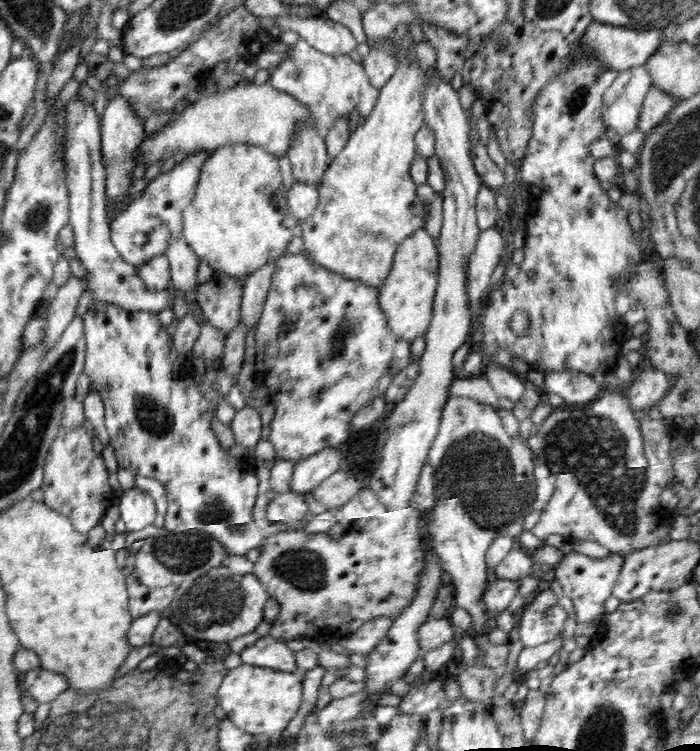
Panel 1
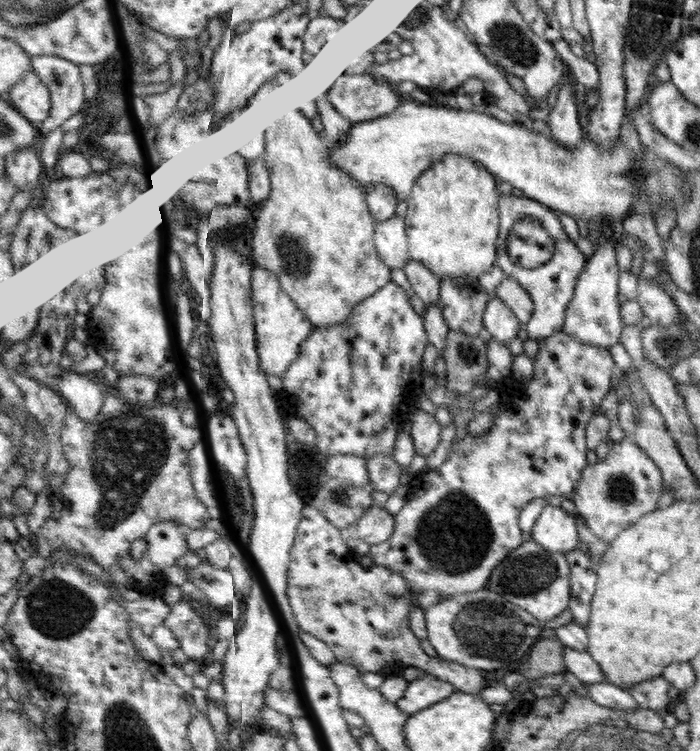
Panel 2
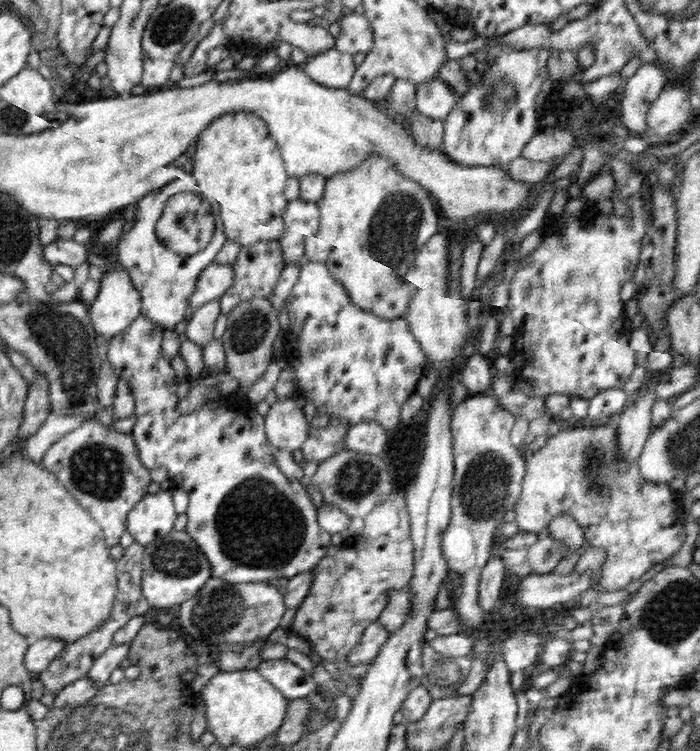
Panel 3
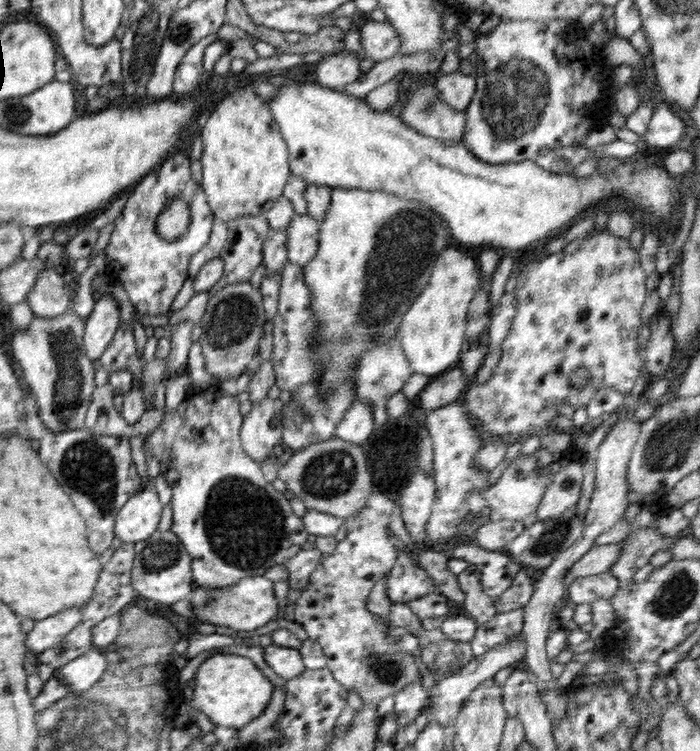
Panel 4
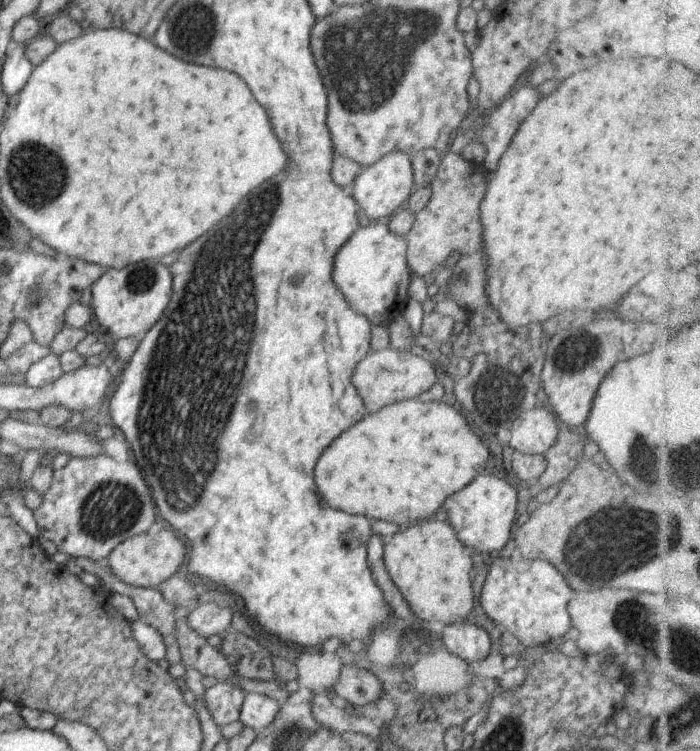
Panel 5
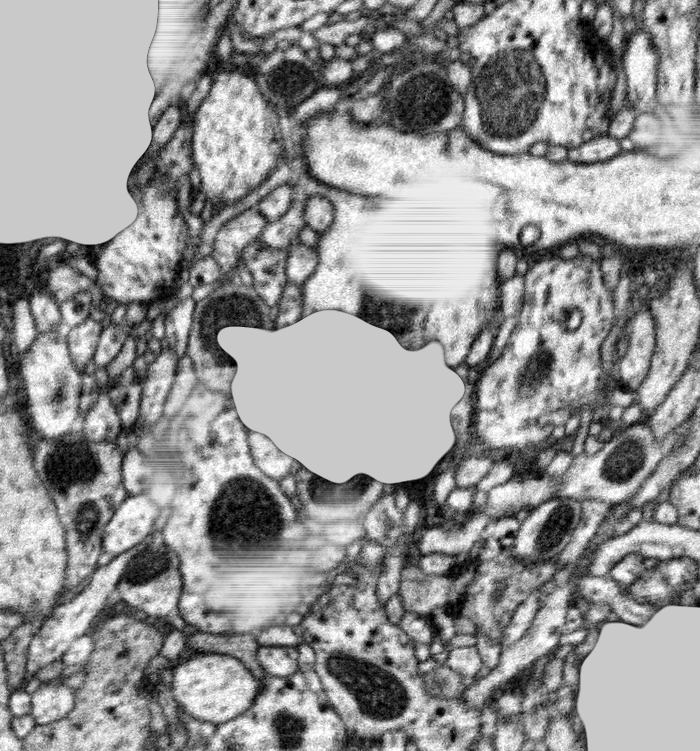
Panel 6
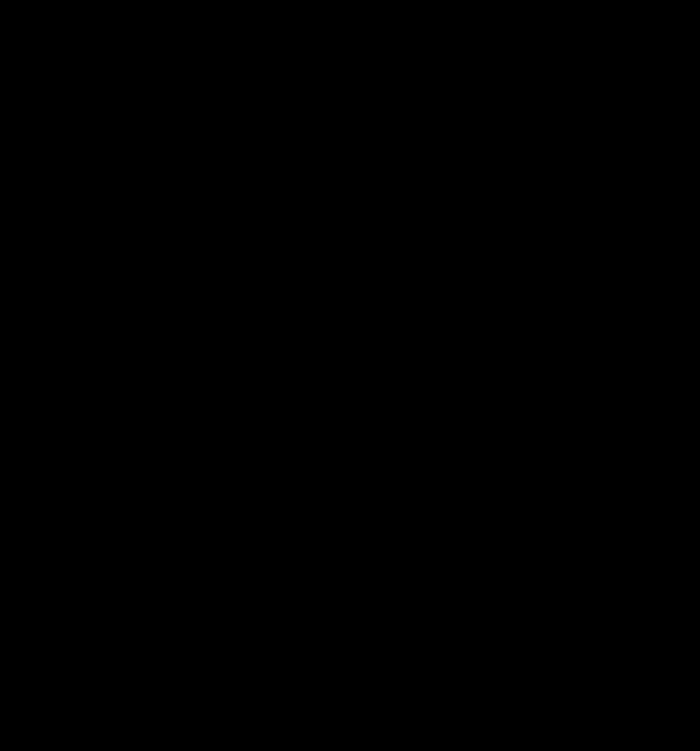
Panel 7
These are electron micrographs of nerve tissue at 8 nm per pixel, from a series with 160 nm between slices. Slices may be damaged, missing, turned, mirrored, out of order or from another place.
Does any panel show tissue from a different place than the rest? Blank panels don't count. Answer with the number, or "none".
5

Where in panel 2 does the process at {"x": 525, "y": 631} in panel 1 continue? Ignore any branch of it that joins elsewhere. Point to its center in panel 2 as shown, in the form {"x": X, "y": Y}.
{"x": 182, "y": 620}

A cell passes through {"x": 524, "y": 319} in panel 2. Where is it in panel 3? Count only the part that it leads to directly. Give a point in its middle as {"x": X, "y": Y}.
{"x": 217, "y": 279}

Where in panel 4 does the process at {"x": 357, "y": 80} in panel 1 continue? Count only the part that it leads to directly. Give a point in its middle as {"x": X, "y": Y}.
{"x": 338, "y": 71}

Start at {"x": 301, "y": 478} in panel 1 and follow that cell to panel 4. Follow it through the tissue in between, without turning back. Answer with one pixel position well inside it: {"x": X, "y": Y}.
{"x": 358, "y": 423}

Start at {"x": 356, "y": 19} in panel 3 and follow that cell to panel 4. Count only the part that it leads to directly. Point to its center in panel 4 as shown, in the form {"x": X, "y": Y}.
{"x": 380, "y": 40}

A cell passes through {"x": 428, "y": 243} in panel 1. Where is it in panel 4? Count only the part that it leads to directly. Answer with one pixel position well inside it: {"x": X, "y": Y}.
{"x": 433, "y": 335}

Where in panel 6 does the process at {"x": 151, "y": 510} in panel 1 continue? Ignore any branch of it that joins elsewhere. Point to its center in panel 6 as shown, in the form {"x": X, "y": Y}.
{"x": 133, "y": 523}

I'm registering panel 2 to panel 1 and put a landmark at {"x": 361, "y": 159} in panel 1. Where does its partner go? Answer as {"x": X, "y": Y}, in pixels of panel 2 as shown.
{"x": 327, "y": 180}

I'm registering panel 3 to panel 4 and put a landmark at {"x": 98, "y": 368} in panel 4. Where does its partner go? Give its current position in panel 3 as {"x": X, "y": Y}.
{"x": 106, "y": 367}

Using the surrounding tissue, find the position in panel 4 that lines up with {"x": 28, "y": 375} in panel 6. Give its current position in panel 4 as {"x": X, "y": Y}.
{"x": 39, "y": 385}

